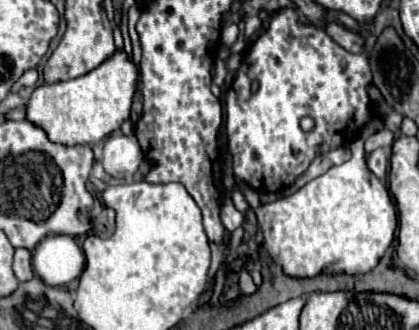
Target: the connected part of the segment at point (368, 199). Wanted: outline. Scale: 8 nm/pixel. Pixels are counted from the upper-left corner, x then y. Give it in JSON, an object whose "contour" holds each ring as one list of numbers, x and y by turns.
{"contour":[[376,114,371,121,359,130,357,136,350,142,351,159,342,165,330,167,324,175,308,181,304,187,300,187,296,193,276,199,274,203,260,203,259,193,236,181,236,187,244,193,246,201,258,215,260,229,264,233,264,247,270,253,270,257,284,269,290,277,314,277,318,273,368,273,378,265,378,261,384,257,388,245,394,239,396,231,396,209,392,205,390,193,386,185,368,169,366,165,364,136,376,133,384,128,383,118]]}

